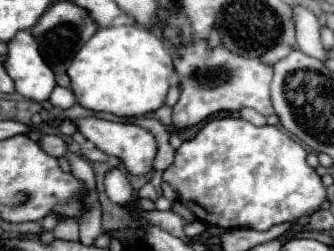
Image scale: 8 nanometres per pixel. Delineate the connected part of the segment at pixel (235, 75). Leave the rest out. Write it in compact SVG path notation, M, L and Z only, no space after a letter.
M197 41L191 47L171 49L171 55L181 83L181 97L173 107L175 129L193 127L217 111L239 111L243 107L253 107L265 117L273 113L269 99L273 69L269 65L263 65L259 59L233 55L223 47L209 51L205 41Z

